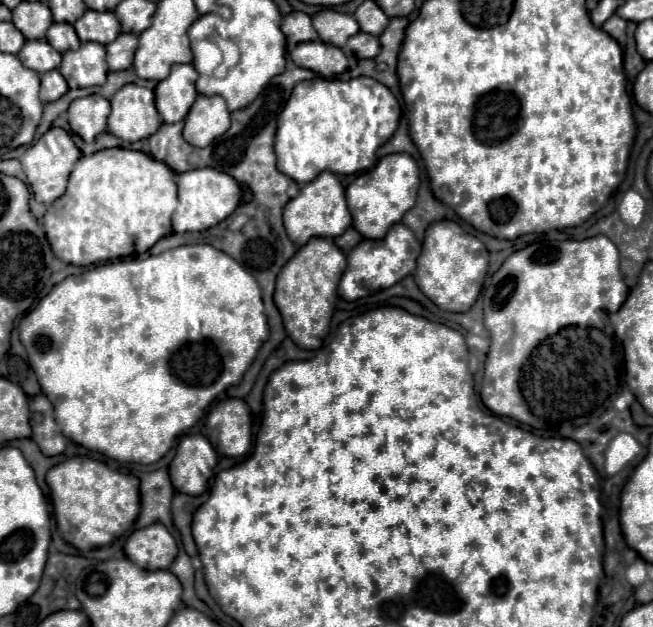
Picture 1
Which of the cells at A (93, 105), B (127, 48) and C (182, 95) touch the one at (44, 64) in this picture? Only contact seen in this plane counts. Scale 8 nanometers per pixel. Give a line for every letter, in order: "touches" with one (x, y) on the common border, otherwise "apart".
A: apart
B: apart
C: apart

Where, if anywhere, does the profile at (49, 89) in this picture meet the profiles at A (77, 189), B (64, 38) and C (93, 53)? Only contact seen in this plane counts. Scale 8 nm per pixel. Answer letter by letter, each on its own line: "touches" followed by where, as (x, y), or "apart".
A: apart
B: apart
C: touches (63, 77)

